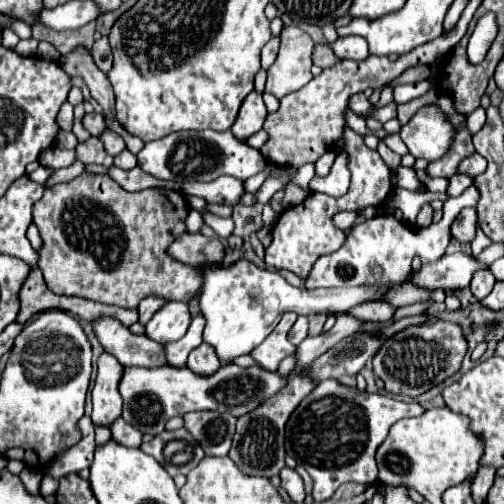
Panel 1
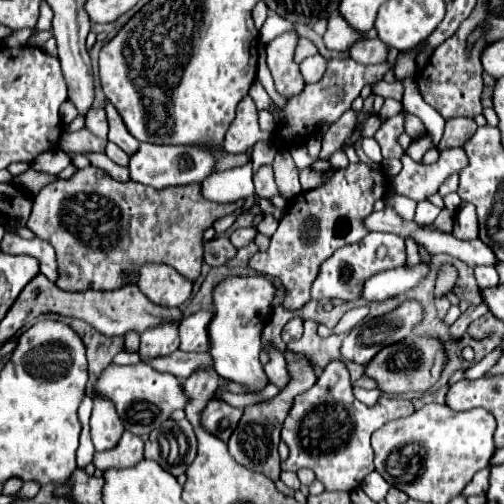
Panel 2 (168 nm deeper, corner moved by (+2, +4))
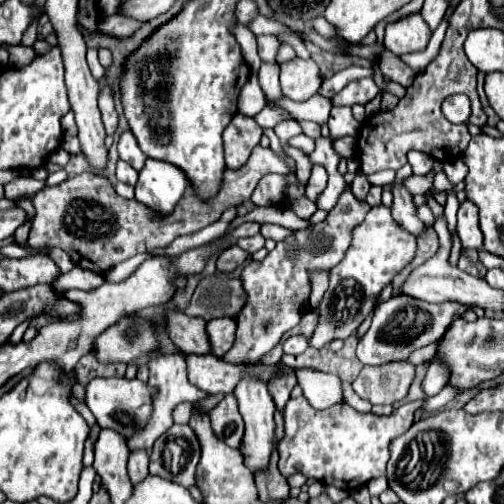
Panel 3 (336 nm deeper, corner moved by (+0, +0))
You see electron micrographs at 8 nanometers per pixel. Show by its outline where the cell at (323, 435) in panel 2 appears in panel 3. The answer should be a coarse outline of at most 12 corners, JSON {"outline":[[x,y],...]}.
{"outline":[[345,400],[285,406],[279,472],[353,490],[385,476],[389,442],[425,400],[389,416]]}

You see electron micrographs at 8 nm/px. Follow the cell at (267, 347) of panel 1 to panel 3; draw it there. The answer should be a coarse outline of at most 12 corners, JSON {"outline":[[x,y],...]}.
{"outline":[[273,378],[269,382],[273,402],[279,410],[287,404],[297,380]]}

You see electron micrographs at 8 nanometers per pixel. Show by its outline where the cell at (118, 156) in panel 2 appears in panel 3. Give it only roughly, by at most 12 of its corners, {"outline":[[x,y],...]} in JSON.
{"outline":[[117,162],[117,180],[135,186],[137,172],[127,162]]}

